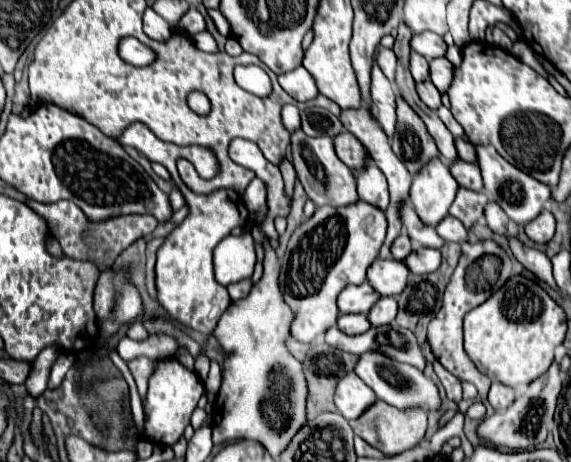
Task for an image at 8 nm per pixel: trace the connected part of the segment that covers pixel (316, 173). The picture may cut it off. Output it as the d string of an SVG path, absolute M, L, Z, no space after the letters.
M302 129L294 131L292 135L292 163L298 173L300 183L304 185L304 191L310 201L314 201L316 207L346 207L352 203L358 203L358 191L356 191L356 175L338 159L334 151L334 141L330 137L308 137L302 133Z

